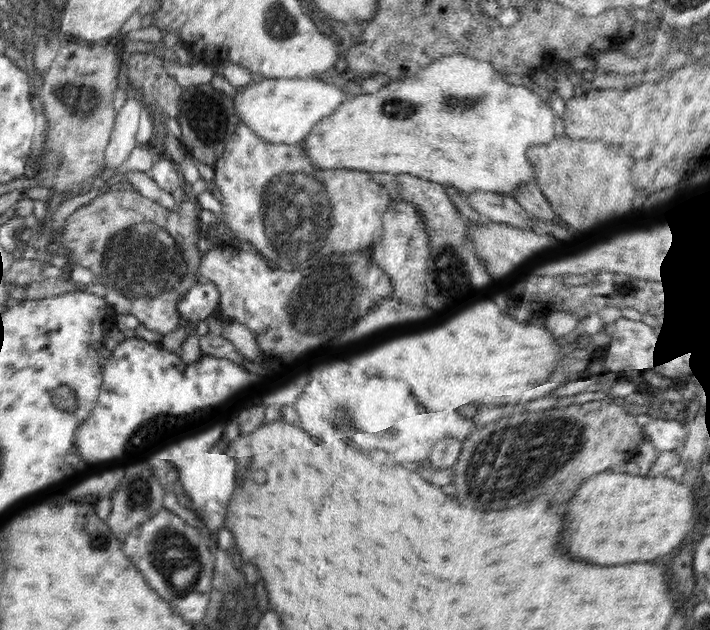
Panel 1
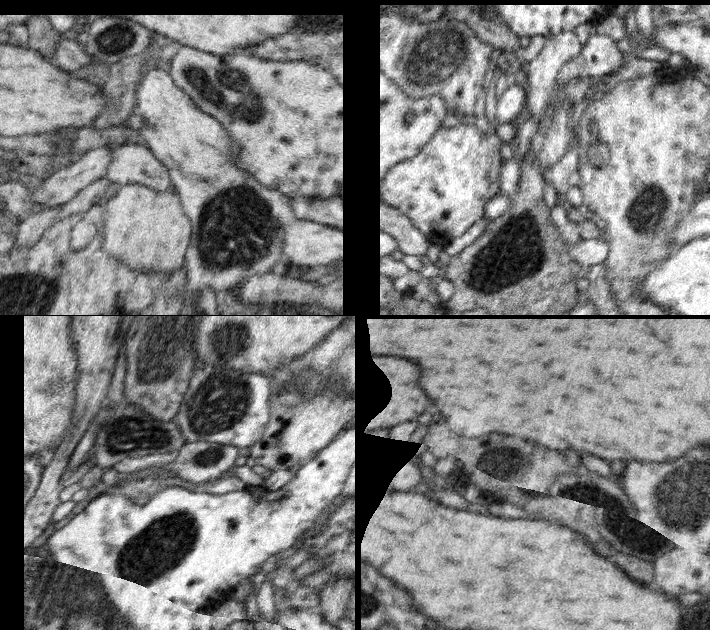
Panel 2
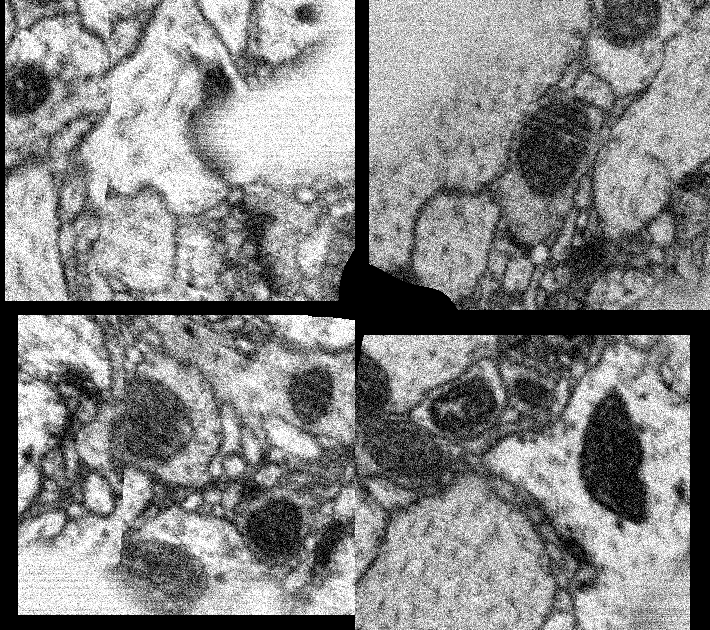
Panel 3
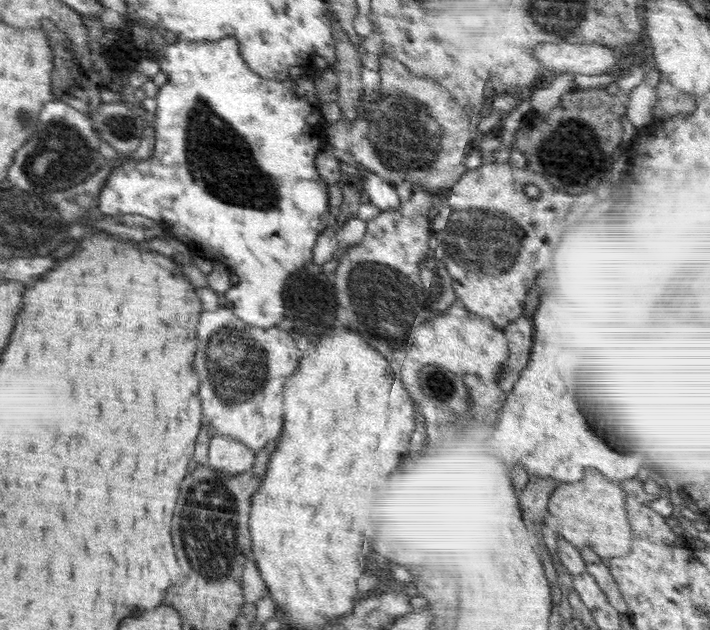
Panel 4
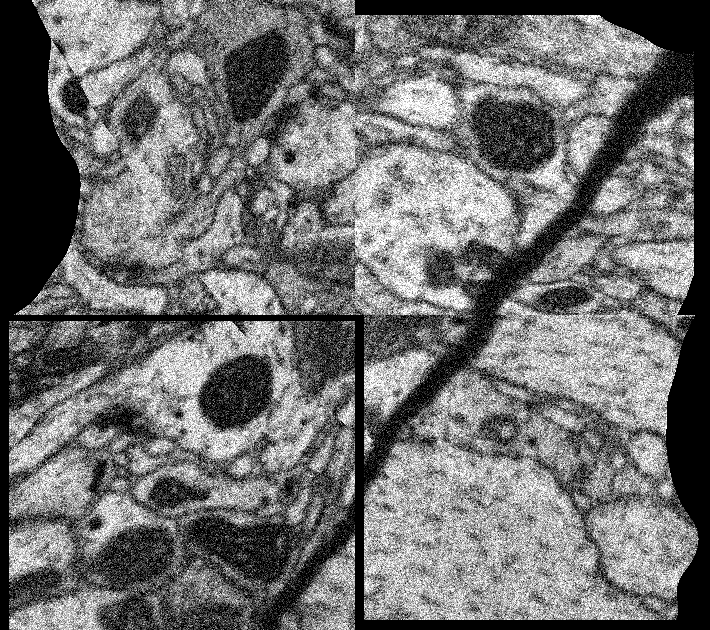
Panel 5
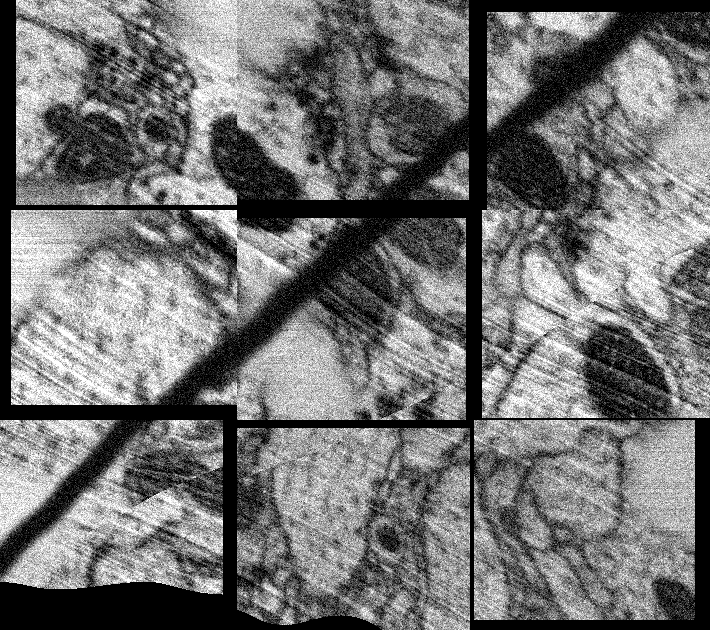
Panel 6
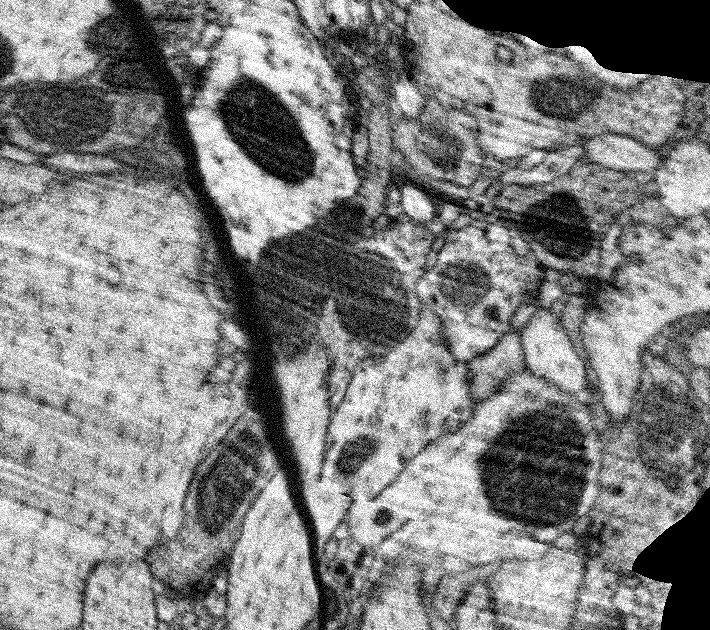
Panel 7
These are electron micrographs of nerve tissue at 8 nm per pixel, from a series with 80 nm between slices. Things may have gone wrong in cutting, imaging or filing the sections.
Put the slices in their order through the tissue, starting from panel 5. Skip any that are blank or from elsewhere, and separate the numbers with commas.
5, 2, 7, 6, 4, 3, 1

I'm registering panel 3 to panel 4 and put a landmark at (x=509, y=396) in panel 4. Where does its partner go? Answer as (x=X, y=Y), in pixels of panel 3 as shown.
(x=98, y=119)

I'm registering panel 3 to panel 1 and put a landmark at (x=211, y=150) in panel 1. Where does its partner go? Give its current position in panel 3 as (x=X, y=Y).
(x=243, y=520)

